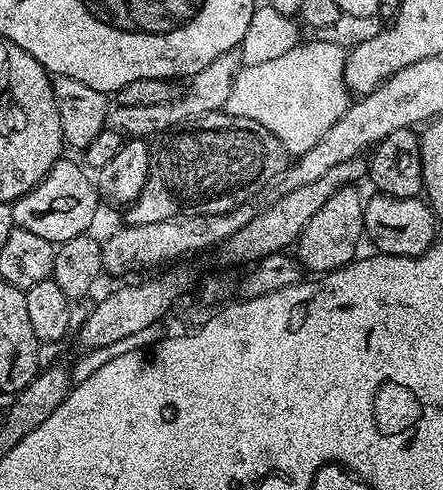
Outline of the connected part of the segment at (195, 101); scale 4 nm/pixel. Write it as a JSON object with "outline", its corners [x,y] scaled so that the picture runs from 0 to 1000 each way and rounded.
{"outline":[[[542,106],[506,108],[458,137],[458,145],[436,151],[427,173],[418,182],[418,192],[402,196],[388,206],[377,206],[368,214],[350,218],[278,218],[257,212],[242,233],[244,261],[280,276],[291,284],[345,284],[357,276],[391,263],[400,255],[411,255],[418,247],[431,247],[440,239],[456,239],[470,231],[501,229],[521,196],[521,176],[530,171],[530,161],[549,137]]]}

